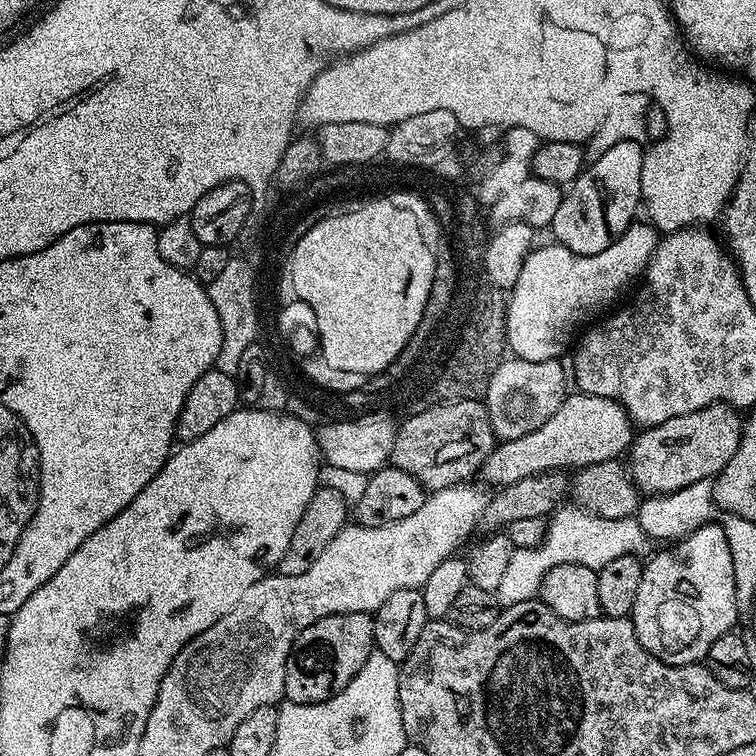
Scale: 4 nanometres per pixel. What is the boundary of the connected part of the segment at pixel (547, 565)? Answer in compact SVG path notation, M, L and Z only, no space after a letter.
M561 506L552 513L547 521L547 528L544 534L544 540L535 548L516 548L513 551L510 562L502 577L502 582L498 582L494 593L499 607L501 609L514 606L518 602L526 602L527 600L537 599L540 591L540 583L546 578L546 574L554 566L559 564L577 564L578 566L586 566L587 568L599 569L606 566L606 562L614 562L614 558L619 556L635 556L643 553L643 548L650 544L650 539L643 532L642 526L635 518L624 520L611 520L610 518L600 517L595 511L588 511L579 506Z

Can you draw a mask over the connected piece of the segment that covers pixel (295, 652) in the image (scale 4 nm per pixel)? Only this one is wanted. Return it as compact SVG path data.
M343 612L342 614L330 614L326 618L318 618L294 642L294 646L288 655L286 662L286 682L284 683L284 694L289 701L307 702L317 704L326 702L330 697L336 696L350 683L353 678L366 666L366 658L374 650L374 626L372 616L367 612Z

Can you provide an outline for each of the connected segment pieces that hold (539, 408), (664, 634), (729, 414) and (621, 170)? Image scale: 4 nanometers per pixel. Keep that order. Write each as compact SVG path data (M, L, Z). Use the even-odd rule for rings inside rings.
M516 357L506 358L490 388L490 414L494 422L495 436L499 441L514 441L531 431L540 429L542 424L554 414L568 394L566 378L568 374L559 359L546 362L526 362Z
M712 522L712 524L701 523L683 538L661 548L664 549L652 561L649 559L644 565L642 582L638 582L638 598L634 598L630 619L638 634L638 642L642 642L642 646L646 646L646 650L650 650L650 654L654 654L667 664L695 664L707 657L710 646L714 646L714 642L718 642L718 638L722 638L722 634L733 631L737 627L736 612L738 613L738 605L736 602L736 583L734 582L734 558L730 554L730 542L726 542L726 534L719 522Z
M711 404L694 414L682 414L652 428L644 428L626 453L627 459L632 459L630 473L636 487L644 494L666 495L719 476L738 450L742 431L740 416L737 409L726 404Z
M641 141L618 142L618 146L610 146L606 154L602 154L597 160L591 161L583 169L576 180L567 185L561 198L561 205L550 225L555 243L561 244L565 250L578 254L581 258L587 258L590 254L602 254L606 246L610 246L620 237L623 229L629 228L637 219L636 208L641 207L640 179L642 178L642 162L645 149Z

